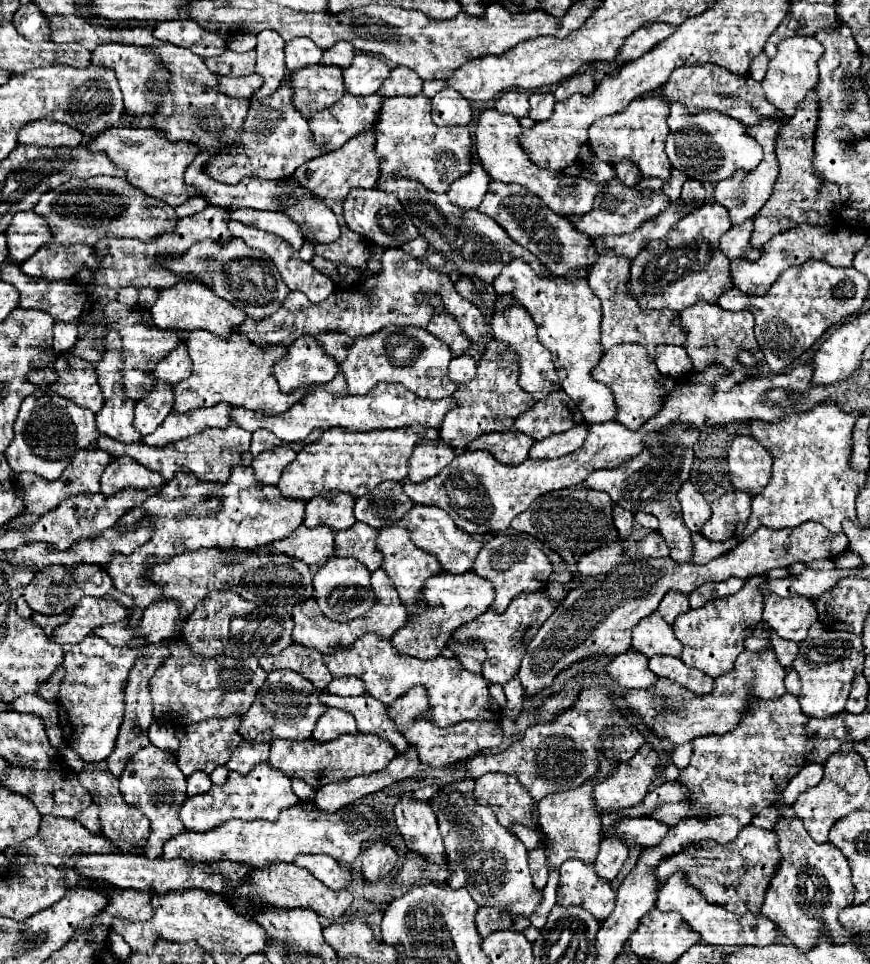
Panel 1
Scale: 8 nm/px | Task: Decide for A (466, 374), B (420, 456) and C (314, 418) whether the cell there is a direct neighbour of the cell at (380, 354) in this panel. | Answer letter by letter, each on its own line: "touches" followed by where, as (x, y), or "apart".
A: touches (448, 375)
B: apart
C: touches (390, 382)

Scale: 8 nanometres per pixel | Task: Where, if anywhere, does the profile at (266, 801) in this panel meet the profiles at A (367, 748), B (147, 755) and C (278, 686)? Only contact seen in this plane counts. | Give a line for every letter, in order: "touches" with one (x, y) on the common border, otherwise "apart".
A: touches (279, 770)
B: touches (178, 814)
C: apart

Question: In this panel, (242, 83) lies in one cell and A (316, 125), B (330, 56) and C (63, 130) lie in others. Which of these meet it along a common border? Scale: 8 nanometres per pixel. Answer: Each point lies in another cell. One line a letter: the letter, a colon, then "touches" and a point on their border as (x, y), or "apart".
A: apart
B: apart
C: apart

